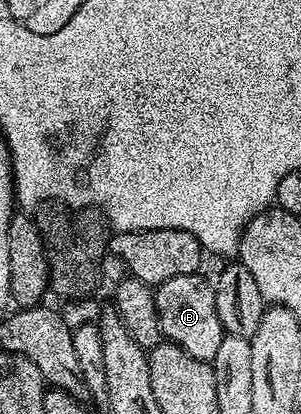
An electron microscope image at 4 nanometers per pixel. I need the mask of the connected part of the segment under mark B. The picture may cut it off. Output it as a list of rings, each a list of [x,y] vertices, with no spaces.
[[[203,274],[169,278],[169,282],[155,288],[155,301],[164,337],[170,343],[181,346],[181,350],[193,354],[193,358],[214,361],[225,333],[221,326],[221,318],[217,318],[212,281],[207,281]]]

